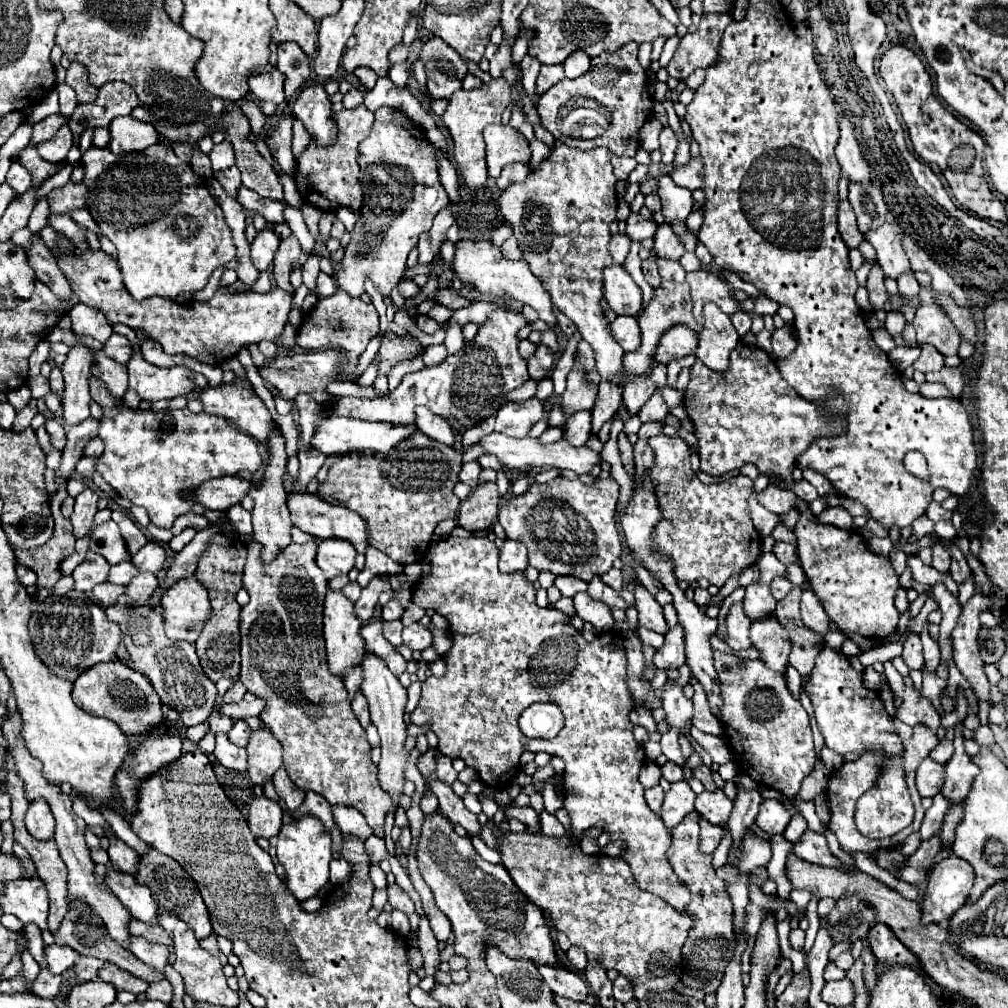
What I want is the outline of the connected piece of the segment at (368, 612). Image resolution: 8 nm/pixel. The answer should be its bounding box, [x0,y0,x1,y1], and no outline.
[354,577,394,623]

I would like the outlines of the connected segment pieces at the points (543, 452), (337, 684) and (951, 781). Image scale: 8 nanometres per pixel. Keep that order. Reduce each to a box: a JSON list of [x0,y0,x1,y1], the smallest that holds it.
[[478,433,602,475],[240,538,392,839],[942,723,978,805]]

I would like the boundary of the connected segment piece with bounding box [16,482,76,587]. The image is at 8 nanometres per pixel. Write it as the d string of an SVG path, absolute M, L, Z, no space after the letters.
M67 482L60 485L51 498L51 511L54 518L54 535L48 543L30 551L16 551L16 561L30 567L38 575L40 587L52 587L60 577L60 563L74 553L74 535L70 531L70 521L61 513L61 504L68 496Z

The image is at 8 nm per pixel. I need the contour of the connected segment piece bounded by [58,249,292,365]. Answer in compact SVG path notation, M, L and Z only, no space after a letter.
M74 249L74 255L58 255L58 265L70 281L80 303L102 311L110 325L124 323L130 329L142 331L146 337L158 341L168 355L190 355L210 365L224 363L250 343L258 343L262 339L276 341L282 335L290 313L292 295L286 295L286 291L280 287L272 287L264 295L256 291L232 295L220 287L206 303L176 303L158 297L136 301L122 283L118 263L104 251Z

